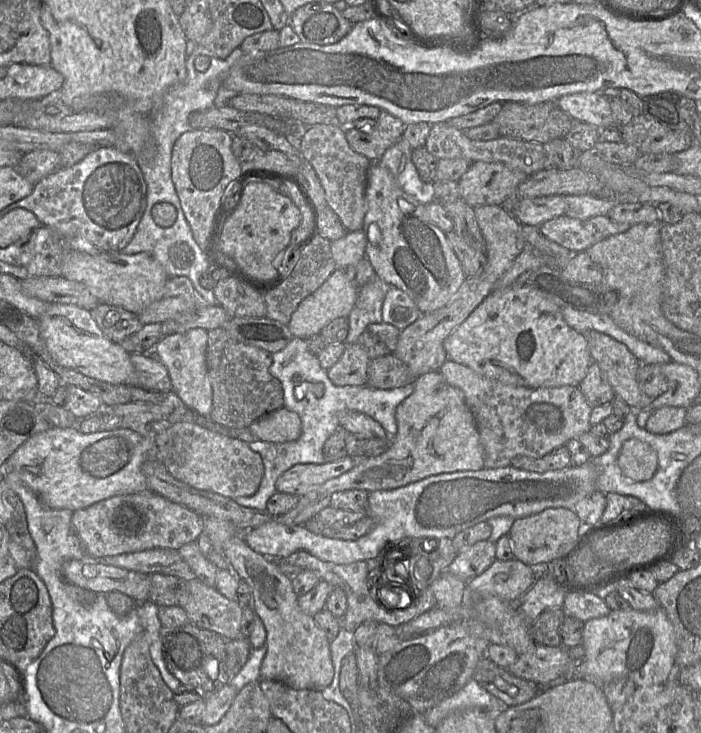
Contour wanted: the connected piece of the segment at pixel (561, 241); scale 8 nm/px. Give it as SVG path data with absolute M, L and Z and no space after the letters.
M558 216L538 226L550 240L574 252L584 252L593 244L628 230L629 224L618 223L609 216L595 216L587 220Z

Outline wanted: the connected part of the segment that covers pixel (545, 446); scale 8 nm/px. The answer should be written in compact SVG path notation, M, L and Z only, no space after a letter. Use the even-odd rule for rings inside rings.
M447 360L439 371L448 384L461 389L465 395L484 448L485 468L510 466L512 459L519 455L541 458L590 431L593 408L579 386L530 388L507 385L451 360Z

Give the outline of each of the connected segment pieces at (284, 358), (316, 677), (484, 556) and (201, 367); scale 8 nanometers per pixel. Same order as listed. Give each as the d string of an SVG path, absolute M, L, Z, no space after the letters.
M293 338L285 348L272 353L273 362L270 374L281 383L284 394L284 407L296 412L302 421L301 436L291 442L273 443L255 439L248 446L262 457L264 475L258 491L249 497L237 497L234 501L244 507L266 511L267 501L276 491L276 481L288 469L297 464L324 464L326 462L323 447L327 439L338 429L339 413L357 411L364 413L379 422L388 436L393 438L398 432L396 420L397 406L415 391L415 383L394 389L376 389L369 385L336 386L313 355L307 340Z
M233 536L228 539L223 544L221 555L228 562L231 571L250 586L253 593L252 609L266 628L267 653L261 665L261 679L280 681L296 690L316 689L322 691L329 686L334 677L330 641L313 617L300 609L299 596L293 589L290 577L279 569L273 559L252 550L241 536Z
M489 540L479 541L459 552L447 570L468 583L481 575L495 560L496 544Z
M202 328L164 336L153 347L158 358L167 368L172 380L172 390L192 410L209 417L213 407L212 386L208 376L206 348L208 331Z

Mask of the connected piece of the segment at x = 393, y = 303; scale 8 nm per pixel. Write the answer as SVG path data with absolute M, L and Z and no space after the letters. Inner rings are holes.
M391 286L387 292L383 306L383 322L404 330L422 316L416 303L403 290Z

